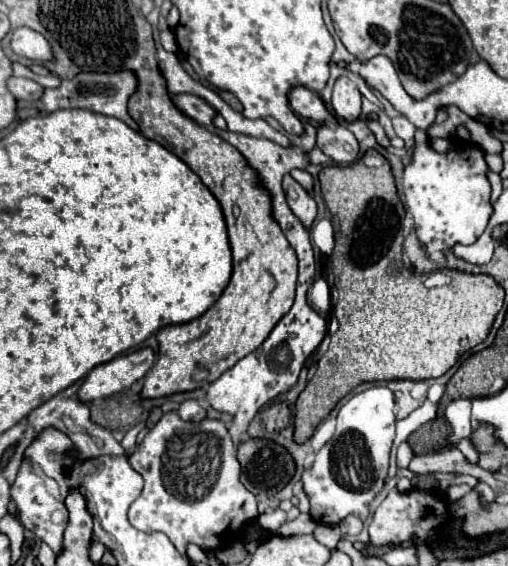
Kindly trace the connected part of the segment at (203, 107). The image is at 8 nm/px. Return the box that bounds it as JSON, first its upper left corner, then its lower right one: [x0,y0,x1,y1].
[173,94,217,122]

